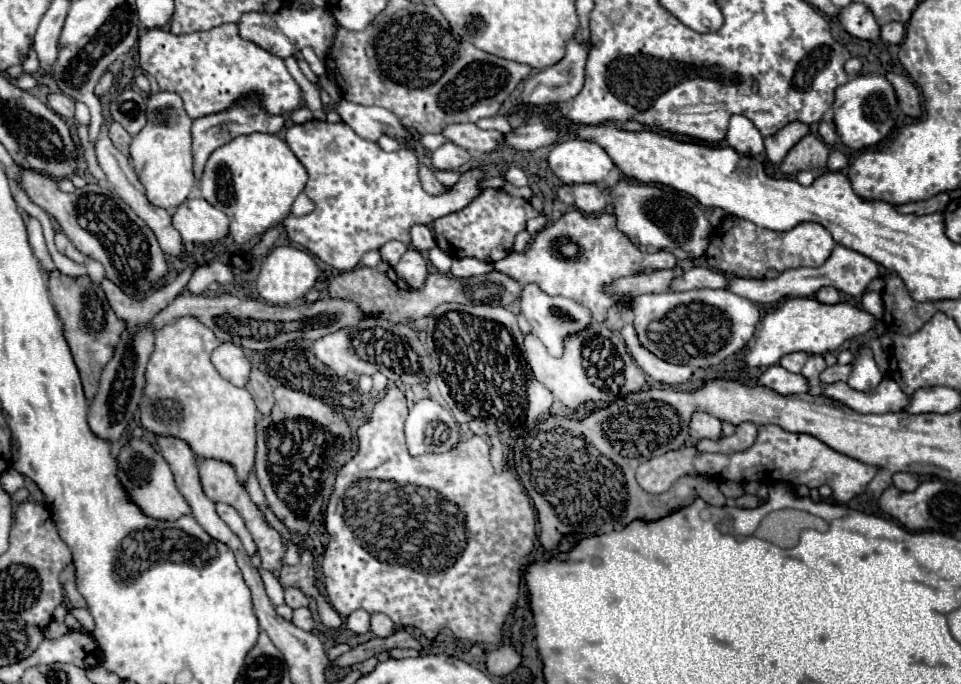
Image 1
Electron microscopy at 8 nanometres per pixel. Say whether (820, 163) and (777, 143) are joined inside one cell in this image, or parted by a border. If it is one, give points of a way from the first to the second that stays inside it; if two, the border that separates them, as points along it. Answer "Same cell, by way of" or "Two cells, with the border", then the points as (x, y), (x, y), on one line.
Two cells, with the border (778, 165), (782, 163), (786, 154), (806, 134), (813, 131)

